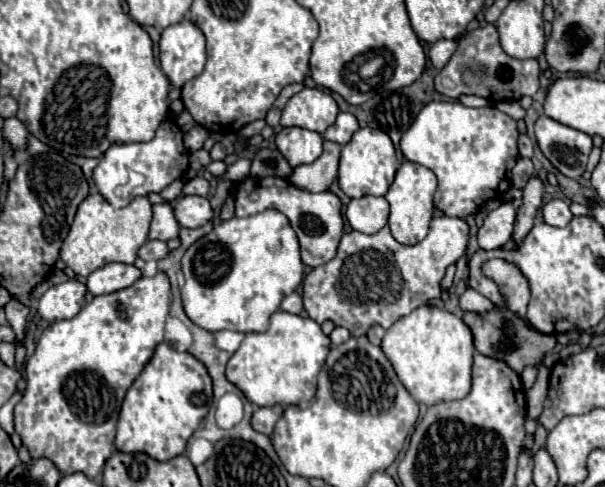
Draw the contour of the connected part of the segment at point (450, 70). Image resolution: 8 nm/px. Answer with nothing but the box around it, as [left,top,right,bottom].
[436,24,540,102]

